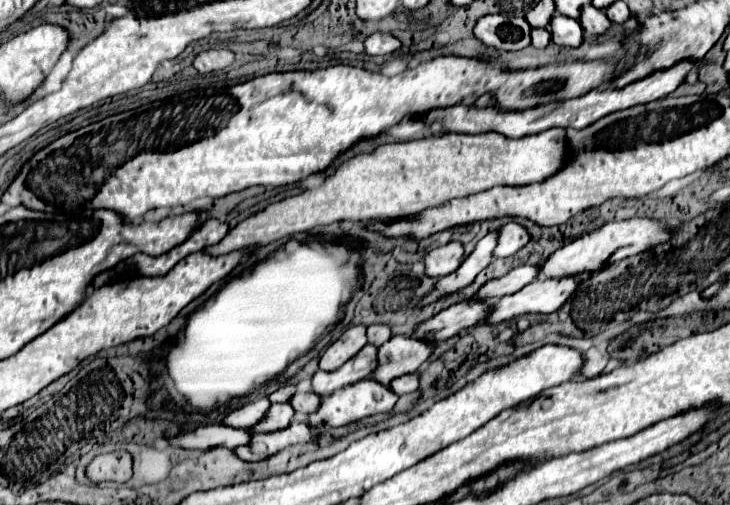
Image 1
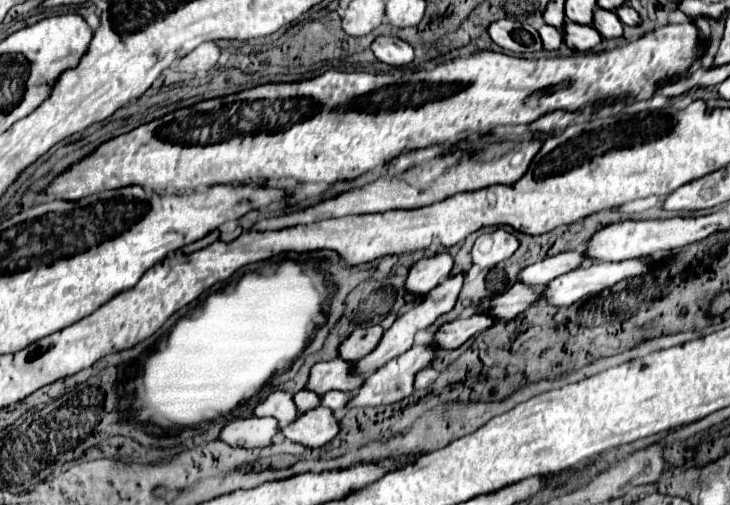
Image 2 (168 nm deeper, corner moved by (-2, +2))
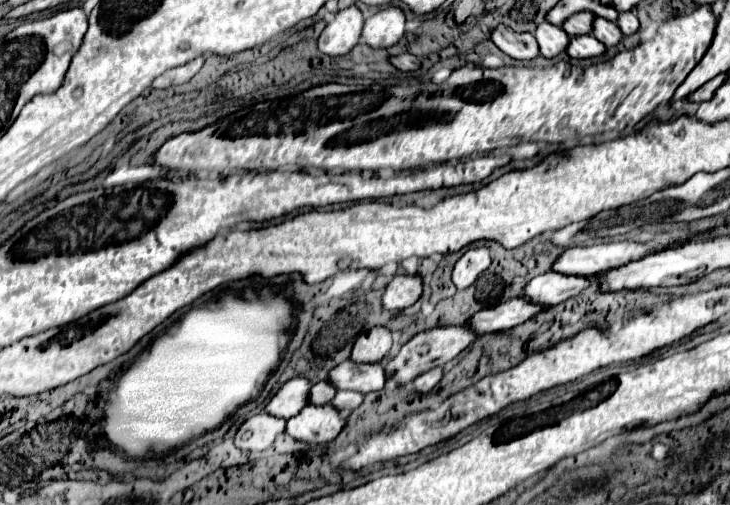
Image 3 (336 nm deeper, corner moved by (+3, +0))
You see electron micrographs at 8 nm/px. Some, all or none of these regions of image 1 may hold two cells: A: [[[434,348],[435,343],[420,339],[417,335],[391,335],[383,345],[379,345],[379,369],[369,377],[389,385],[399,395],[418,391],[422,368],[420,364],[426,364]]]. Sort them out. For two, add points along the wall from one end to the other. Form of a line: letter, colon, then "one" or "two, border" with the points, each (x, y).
A: two, border (420, 370), (396, 377), (388, 384)

